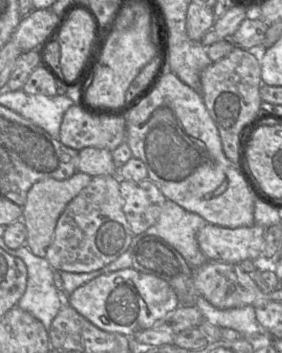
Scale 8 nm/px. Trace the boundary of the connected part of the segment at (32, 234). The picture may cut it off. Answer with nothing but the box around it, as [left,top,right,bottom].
[22,171,91,257]

